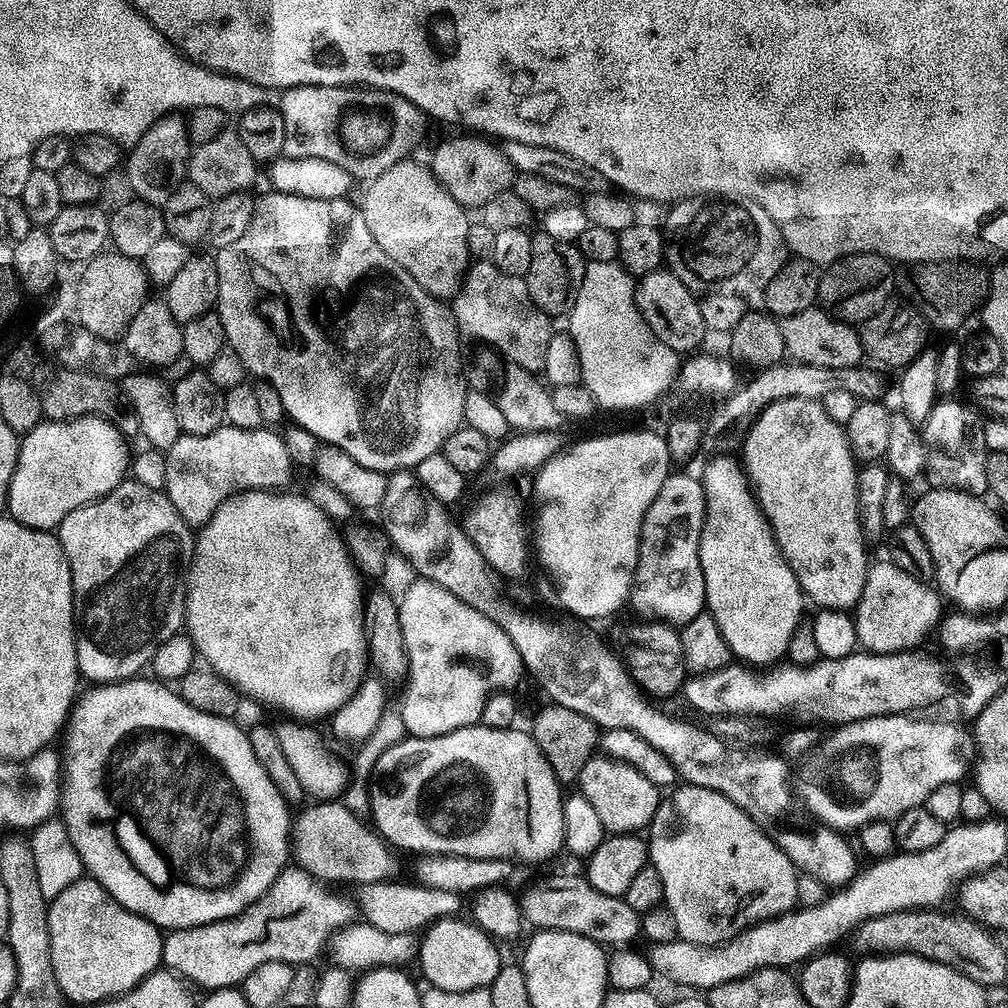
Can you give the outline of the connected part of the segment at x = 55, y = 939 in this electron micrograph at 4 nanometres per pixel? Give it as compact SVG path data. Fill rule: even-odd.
M81 878L74 881L72 885L66 886L60 894L50 900L48 906L48 925L50 926L50 958L54 966L54 978L60 987L61 997L68 1002L74 1000L78 1004L93 1006L98 1001L121 996L125 992L131 991L132 988L139 985L148 975L159 969L164 959L164 936L161 929L157 928L155 924L151 924L146 918L142 918L138 914L123 908L97 880L91 878Z

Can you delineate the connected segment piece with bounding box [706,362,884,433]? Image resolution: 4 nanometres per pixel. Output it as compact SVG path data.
M781 362L770 366L769 368L759 369L755 373L756 376L749 384L741 383L727 397L728 400L716 413L712 416L712 421L707 421L706 428L709 433L712 432L728 432L735 424L741 426L747 425L756 419L762 410L766 410L766 406L770 406L774 402L778 402L782 398L810 398L811 400L821 400L826 394L830 394L830 390L846 390L850 394L854 394L857 402L862 400L880 400L884 392L884 380L875 372L877 369L864 368L865 366L846 366L845 368L831 368L830 366L810 366L809 364L797 364L795 362Z

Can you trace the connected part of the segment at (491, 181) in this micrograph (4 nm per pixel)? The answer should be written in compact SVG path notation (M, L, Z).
M480 134L460 135L464 136L452 136L433 150L430 167L454 202L458 202L465 210L479 210L486 202L490 202L490 198L494 198L494 194L511 189L514 169L507 151L499 143Z

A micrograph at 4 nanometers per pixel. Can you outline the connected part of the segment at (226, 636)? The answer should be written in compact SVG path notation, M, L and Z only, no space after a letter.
M269 490L266 492L240 492L236 496L231 496L226 502L222 502L212 517L206 521L204 527L199 529L198 535L195 537L196 549L192 552L192 564L188 567L188 578L184 586L184 628L186 629L188 637L192 639L192 644L196 648L197 657L199 657L207 667L211 668L212 671L218 673L223 680L232 684L237 692L243 694L247 699L249 696L250 699L257 700L260 704L269 704L270 707L277 708L280 712L285 712L285 714L288 715L285 717L295 718L300 722L316 722L312 720L320 720L323 716L328 718L339 712L340 709L356 695L362 681L365 679L366 673L364 673L364 667L367 669L370 664L365 623L366 588L360 585L362 573L352 560L352 555L350 555L348 548L344 544L341 529L337 527L331 517L326 515L315 502L308 499L307 495L299 492L299 496L298 493L292 491L293 490Z

